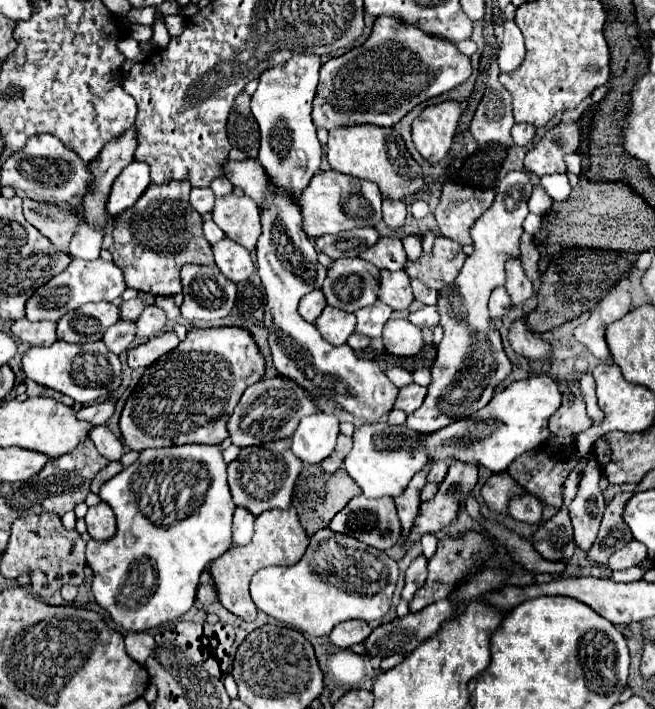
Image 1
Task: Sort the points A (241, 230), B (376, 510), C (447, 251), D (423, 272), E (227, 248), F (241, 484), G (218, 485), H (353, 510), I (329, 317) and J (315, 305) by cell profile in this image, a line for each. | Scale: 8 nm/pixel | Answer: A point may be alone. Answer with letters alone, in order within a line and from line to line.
A
B H
C D
E
F
G
I
J

